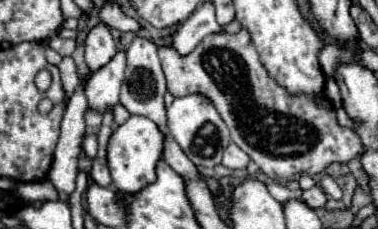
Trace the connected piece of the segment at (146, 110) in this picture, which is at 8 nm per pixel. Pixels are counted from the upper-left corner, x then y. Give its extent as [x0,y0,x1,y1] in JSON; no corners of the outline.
[120,38,168,136]

